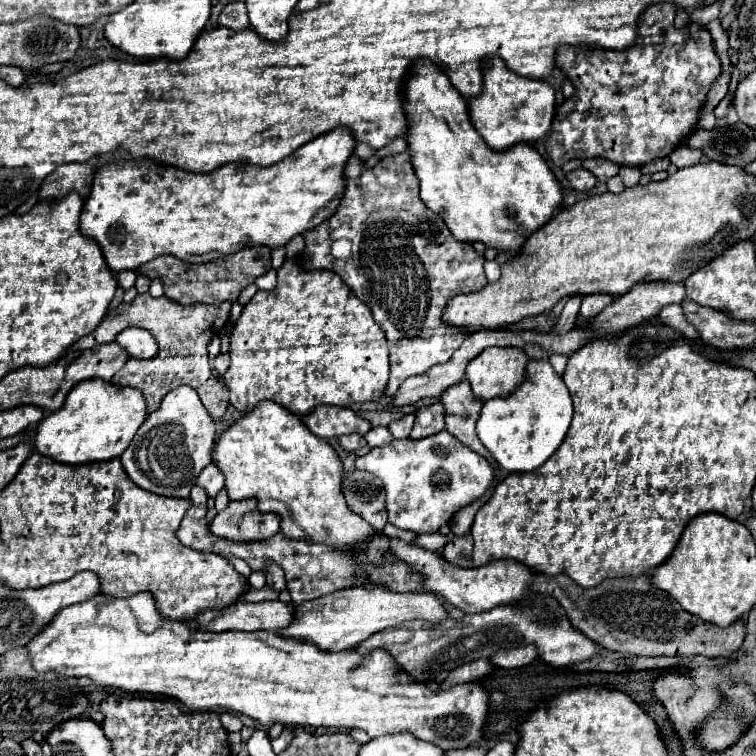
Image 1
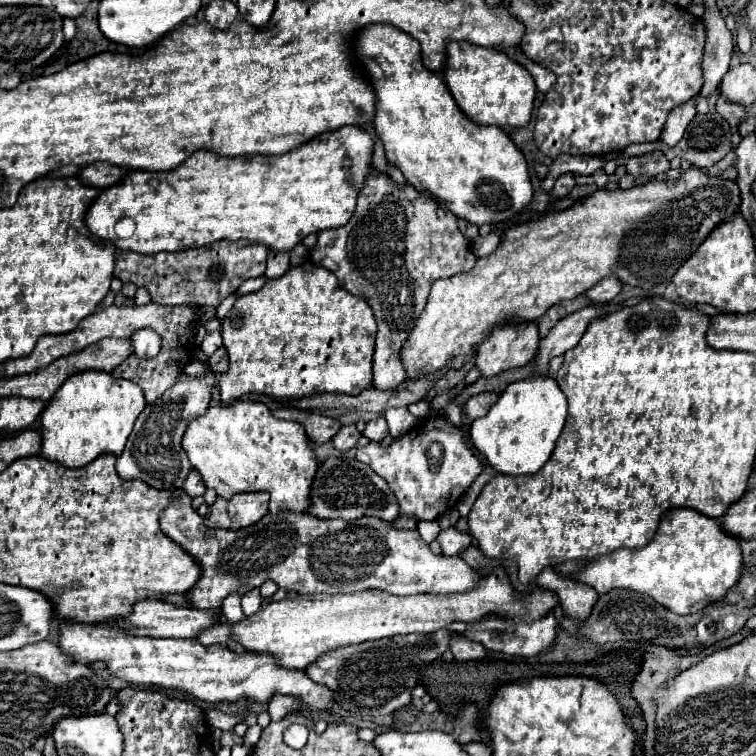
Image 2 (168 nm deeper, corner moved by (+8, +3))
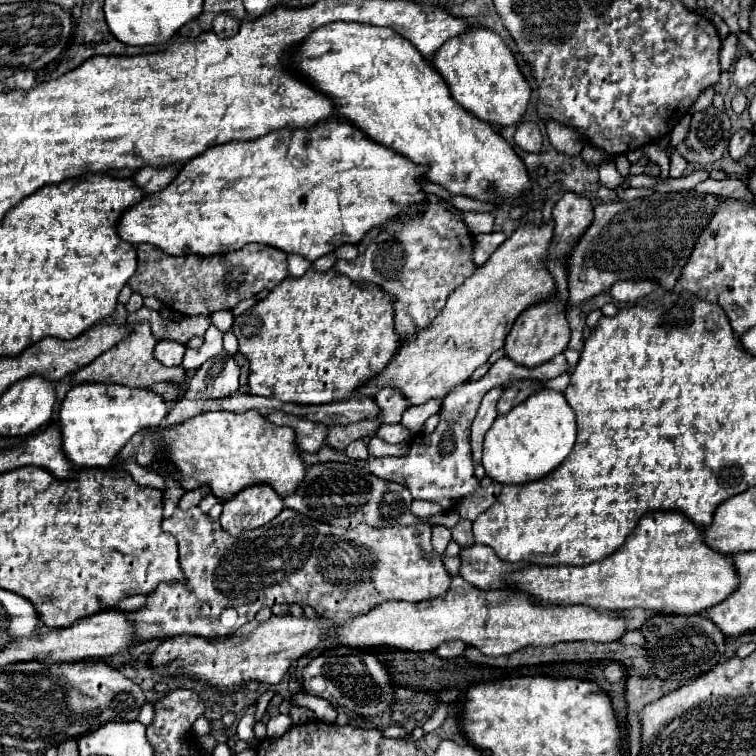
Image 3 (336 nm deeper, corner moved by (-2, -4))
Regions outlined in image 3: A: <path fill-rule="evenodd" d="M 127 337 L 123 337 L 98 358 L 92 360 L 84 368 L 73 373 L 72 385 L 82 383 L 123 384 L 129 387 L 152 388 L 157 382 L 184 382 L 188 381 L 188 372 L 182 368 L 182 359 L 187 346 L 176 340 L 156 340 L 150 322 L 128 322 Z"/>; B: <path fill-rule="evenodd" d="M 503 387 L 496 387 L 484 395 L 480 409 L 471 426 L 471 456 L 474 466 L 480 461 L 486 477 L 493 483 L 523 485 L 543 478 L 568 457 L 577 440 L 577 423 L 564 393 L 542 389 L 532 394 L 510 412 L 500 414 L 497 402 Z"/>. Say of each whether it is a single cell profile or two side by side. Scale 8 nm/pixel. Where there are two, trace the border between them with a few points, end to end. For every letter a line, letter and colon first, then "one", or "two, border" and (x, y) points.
A: two, border (159, 342), (154, 346), (153, 355), (164, 365), (180, 365)
B: two, border (499, 413), (483, 435), (481, 460)

